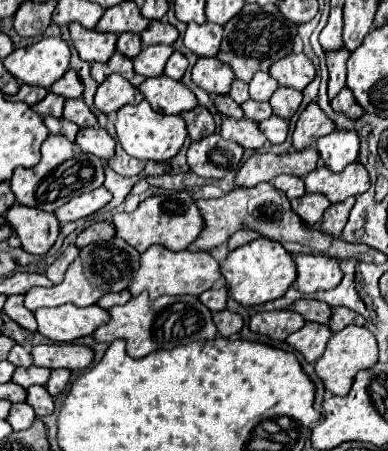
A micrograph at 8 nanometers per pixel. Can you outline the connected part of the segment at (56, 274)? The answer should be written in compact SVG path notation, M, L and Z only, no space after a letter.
M73 244L67 246L65 252L47 268L45 276L47 276L53 284L61 284L61 282L63 282L63 276L65 276L65 272L67 272L67 268L69 268L69 264L71 264L77 256L79 256L79 248L73 246Z

